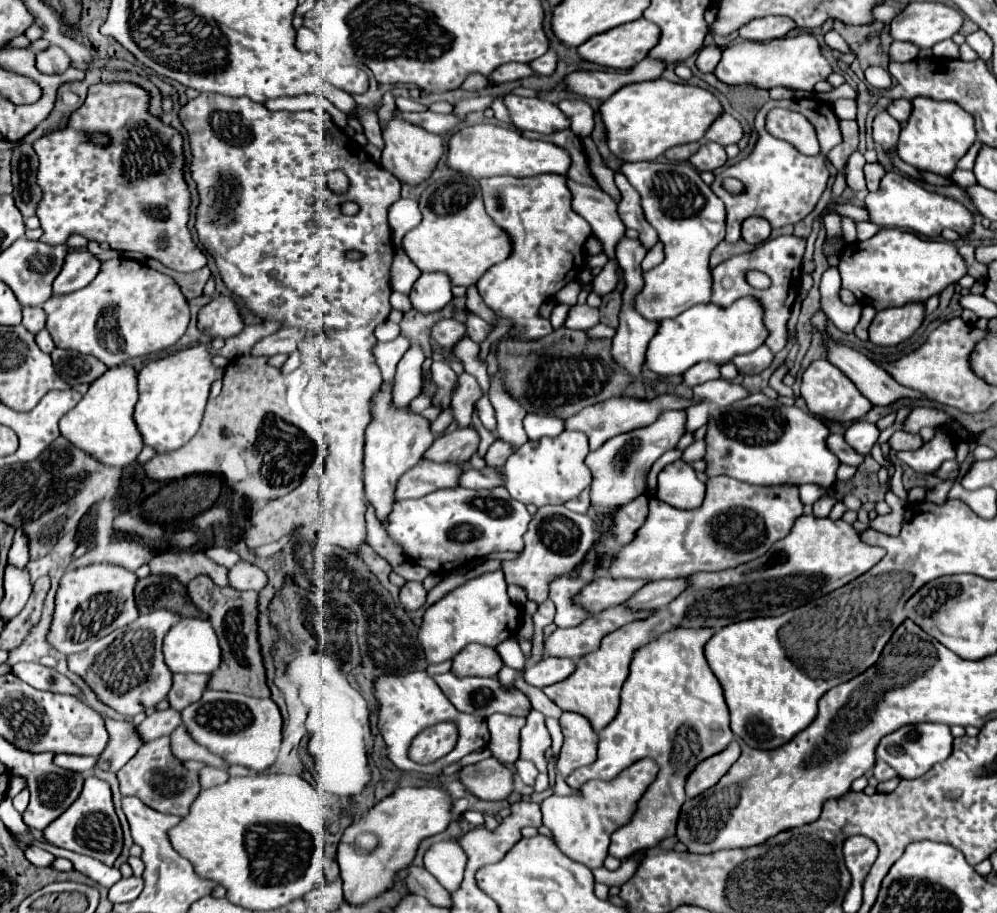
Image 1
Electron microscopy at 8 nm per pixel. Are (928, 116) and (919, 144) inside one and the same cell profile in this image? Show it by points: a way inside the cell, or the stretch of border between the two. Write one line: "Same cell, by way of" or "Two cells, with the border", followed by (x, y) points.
Same cell, by way of (923, 139)

